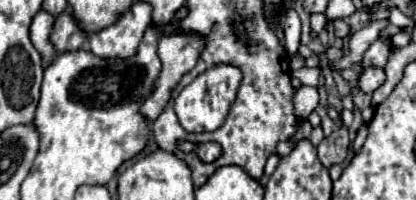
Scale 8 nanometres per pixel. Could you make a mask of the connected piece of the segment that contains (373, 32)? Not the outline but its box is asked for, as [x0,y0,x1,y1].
[330,18,388,70]

